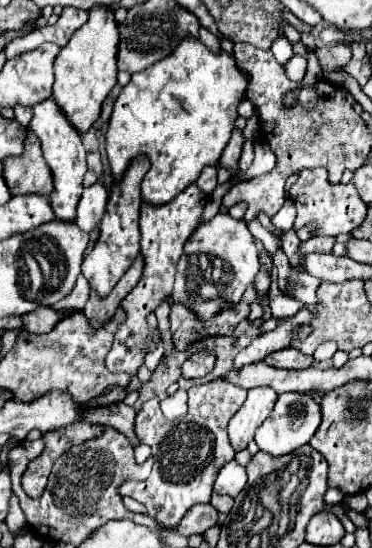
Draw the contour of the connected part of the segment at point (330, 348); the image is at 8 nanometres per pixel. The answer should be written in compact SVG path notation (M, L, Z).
M327 341L319 345L314 352L315 361L323 361L333 357L333 355L338 350L336 343L334 341Z

